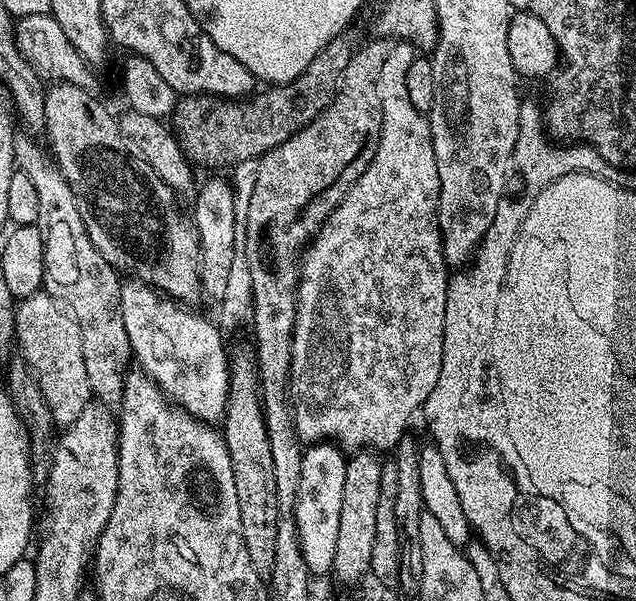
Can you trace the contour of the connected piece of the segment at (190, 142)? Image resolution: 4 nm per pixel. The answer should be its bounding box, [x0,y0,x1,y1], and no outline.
[169,28,357,168]

